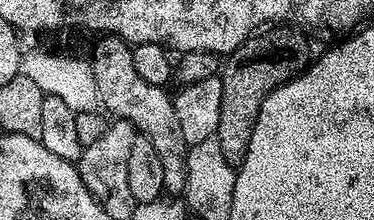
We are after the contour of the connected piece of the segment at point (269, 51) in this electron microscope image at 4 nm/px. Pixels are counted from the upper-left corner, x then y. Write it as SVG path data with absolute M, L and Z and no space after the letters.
M273 26L250 36L242 42L241 47L228 53L226 60L229 61L224 61L219 72L223 102L219 110L219 126L215 138L219 146L223 146L223 158L227 158L229 164L239 166L245 161L247 146L251 142L251 134L255 130L255 122L263 102L275 89L294 76L301 75L309 67L309 44L301 32L304 31L293 26Z

